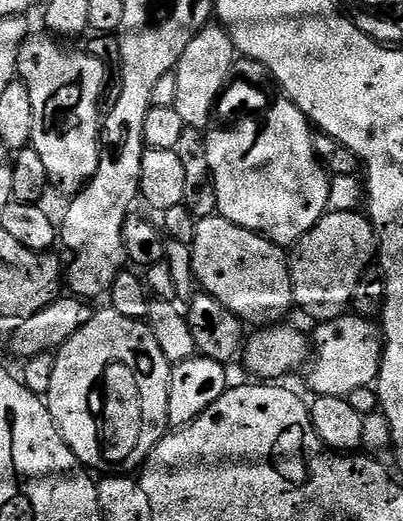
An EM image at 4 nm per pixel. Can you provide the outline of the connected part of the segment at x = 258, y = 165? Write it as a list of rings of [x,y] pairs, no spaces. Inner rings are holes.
[[[290,101],[286,105],[278,105],[278,109],[270,113],[270,121],[266,121],[266,125],[242,125],[238,133],[222,133],[217,127],[211,128],[205,134],[206,150],[220,216],[261,237],[267,237],[279,247],[297,245],[301,237],[316,227],[330,207],[328,191],[331,174],[326,172],[316,155],[314,134],[315,130],[304,111]]]

